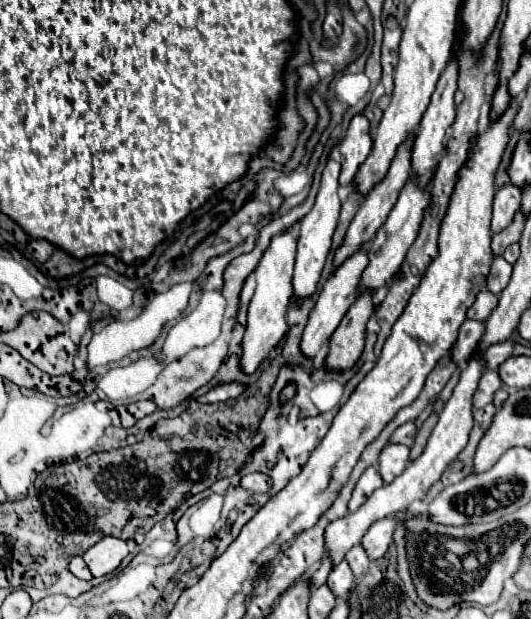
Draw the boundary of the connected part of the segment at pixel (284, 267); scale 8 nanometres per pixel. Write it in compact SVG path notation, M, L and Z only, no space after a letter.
M287 230L271 240L269 250L263 254L263 258L255 270L257 288L251 298L249 310L247 310L247 326L245 326L245 336L241 342L243 354L241 354L239 366L241 366L243 374L253 374L287 332L285 314L289 310L289 300L291 300L291 292L293 292L291 278L293 278L295 252L297 252L297 238L293 236L293 230Z

